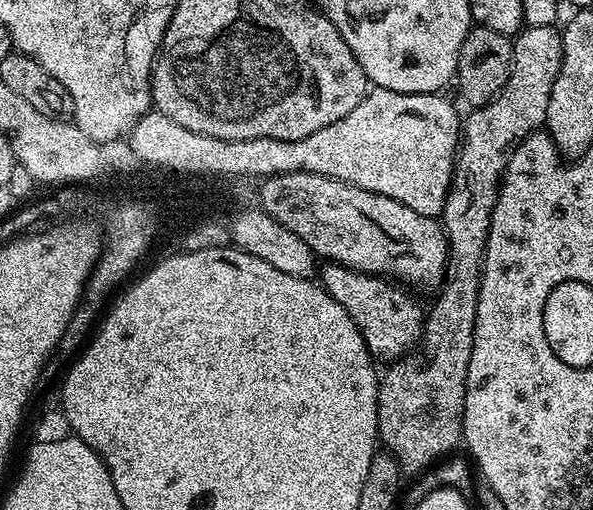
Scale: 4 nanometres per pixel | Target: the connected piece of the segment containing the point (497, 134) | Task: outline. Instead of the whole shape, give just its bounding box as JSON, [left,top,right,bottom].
[379,24,563,474]

